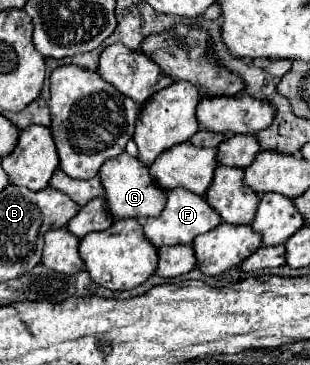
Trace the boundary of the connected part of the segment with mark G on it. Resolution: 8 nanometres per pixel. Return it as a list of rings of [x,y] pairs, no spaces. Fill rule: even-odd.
[[[127,152],[119,154],[117,158],[109,158],[101,166],[99,178],[105,188],[107,206],[113,218],[149,218],[161,214],[161,210],[165,208],[167,192],[155,184],[155,180],[149,174],[149,168],[137,158],[129,156]]]

